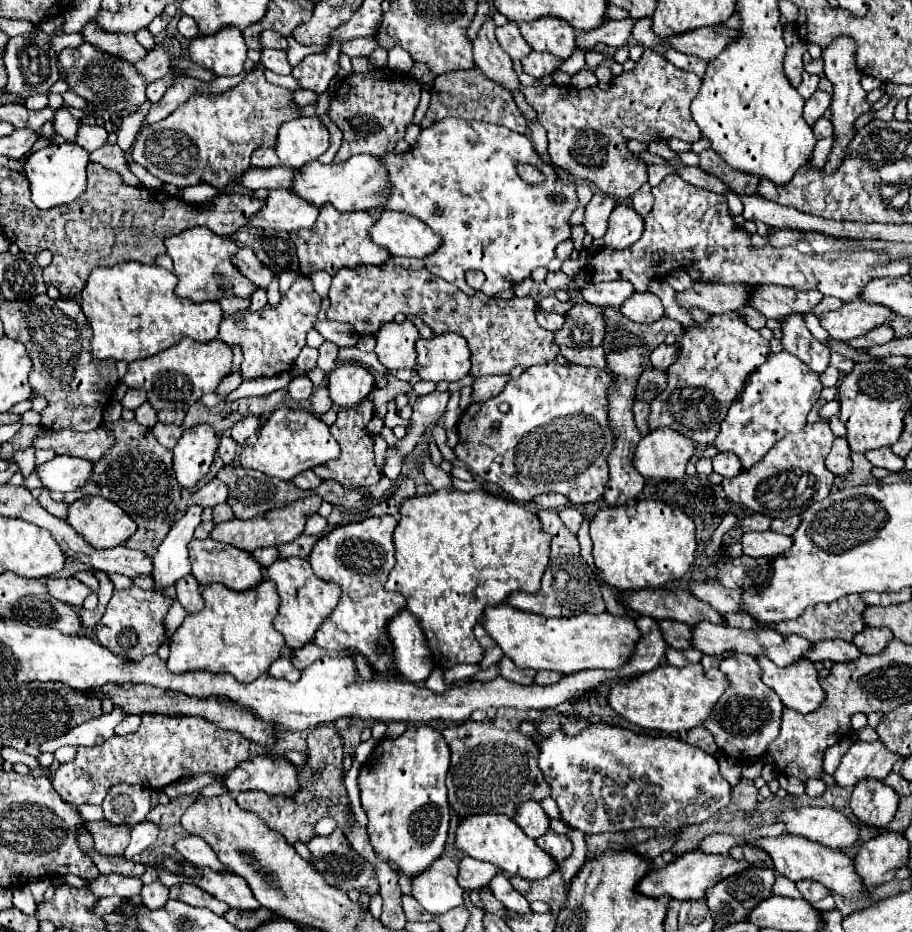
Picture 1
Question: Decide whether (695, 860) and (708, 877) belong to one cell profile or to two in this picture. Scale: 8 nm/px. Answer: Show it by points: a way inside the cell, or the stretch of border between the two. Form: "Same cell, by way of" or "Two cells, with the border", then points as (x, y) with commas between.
Same cell, by way of (698, 870)

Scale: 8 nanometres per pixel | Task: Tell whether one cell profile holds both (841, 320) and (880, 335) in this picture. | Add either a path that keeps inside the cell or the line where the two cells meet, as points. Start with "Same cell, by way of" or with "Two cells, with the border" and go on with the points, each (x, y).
Two cells, with the border (847, 342), (851, 341), (852, 339), (866, 335), (866, 333), (874, 329), (874, 327), (879, 327), (880, 325), (886, 324), (886, 321), (891, 321)

